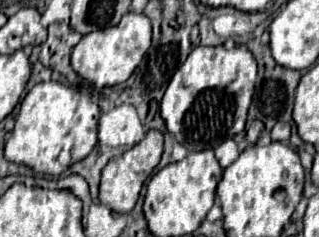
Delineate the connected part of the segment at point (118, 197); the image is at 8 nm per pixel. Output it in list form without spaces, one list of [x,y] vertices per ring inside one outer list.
[[[150,130],[142,142],[138,142],[134,148],[126,150],[122,156],[112,158],[106,164],[100,182],[100,202],[118,214],[128,214],[136,206],[140,190],[144,182],[150,178],[150,174],[154,172],[154,168],[158,166],[160,156],[162,156],[162,132]]]

